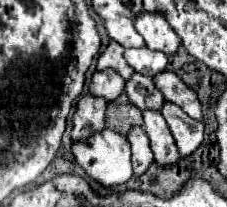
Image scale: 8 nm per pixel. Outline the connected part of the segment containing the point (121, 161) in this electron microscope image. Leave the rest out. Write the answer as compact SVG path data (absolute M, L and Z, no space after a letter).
M102 130L94 134L94 138L88 138L86 142L78 142L72 146L72 154L76 162L84 168L84 172L96 180L104 188L116 188L120 184L126 184L132 178L132 164L130 164L130 144L124 136L112 130Z

